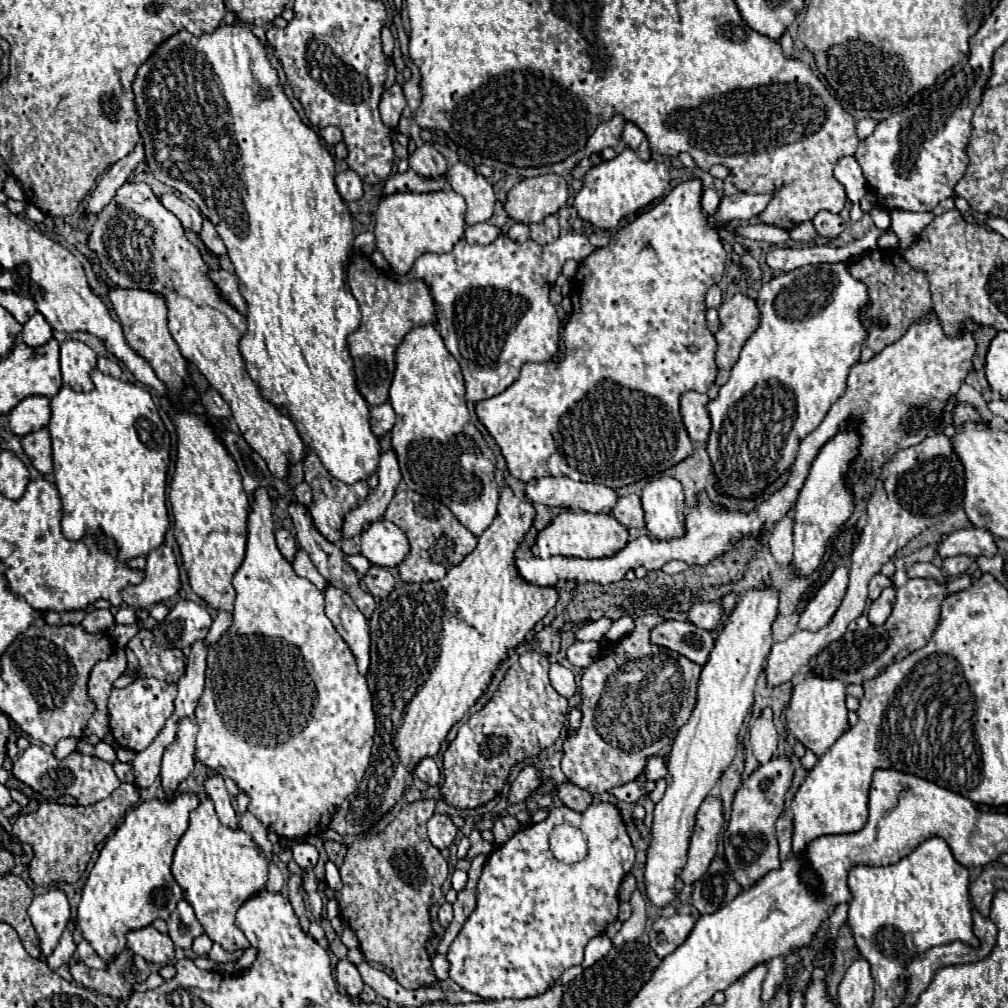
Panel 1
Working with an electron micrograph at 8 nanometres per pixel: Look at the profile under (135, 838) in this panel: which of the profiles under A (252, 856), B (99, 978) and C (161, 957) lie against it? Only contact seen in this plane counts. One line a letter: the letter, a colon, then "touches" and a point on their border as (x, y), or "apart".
A: touches (175, 849)
B: touches (117, 955)
C: touches (134, 930)

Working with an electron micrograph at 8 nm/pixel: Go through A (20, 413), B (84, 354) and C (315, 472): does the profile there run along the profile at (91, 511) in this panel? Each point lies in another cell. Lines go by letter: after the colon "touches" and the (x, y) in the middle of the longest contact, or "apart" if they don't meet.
A: touches (50, 412)
B: touches (83, 391)
C: apart

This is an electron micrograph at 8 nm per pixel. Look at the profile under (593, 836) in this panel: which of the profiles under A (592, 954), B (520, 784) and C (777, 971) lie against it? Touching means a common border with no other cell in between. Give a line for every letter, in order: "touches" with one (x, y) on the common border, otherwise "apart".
A: touches (587, 943)
B: apart
C: apart

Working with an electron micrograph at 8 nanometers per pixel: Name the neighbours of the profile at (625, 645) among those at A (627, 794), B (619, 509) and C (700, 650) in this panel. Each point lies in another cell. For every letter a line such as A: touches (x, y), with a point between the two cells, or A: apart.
A: touches (622, 784)
B: apart
C: touches (670, 648)

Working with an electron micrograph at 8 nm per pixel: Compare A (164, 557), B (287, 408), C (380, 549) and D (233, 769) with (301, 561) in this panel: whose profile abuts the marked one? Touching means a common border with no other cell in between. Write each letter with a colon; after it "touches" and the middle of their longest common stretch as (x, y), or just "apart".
A: apart
B: apart
C: apart
D: touches (305, 578)

